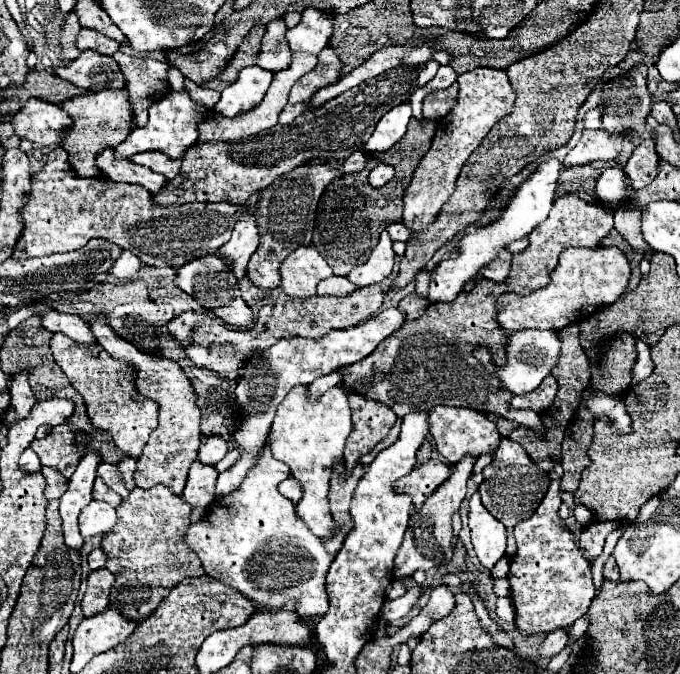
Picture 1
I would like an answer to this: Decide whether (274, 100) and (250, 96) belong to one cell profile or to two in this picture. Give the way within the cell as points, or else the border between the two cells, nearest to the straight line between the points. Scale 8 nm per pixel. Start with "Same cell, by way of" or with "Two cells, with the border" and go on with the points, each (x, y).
Two cells, with the border (215, 109), (218, 111), (218, 114), (227, 117), (234, 117), (239, 113), (253, 109), (253, 107), (259, 105), (267, 94), (274, 74)

